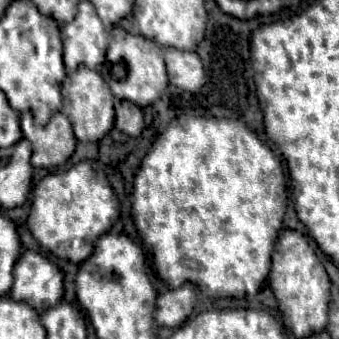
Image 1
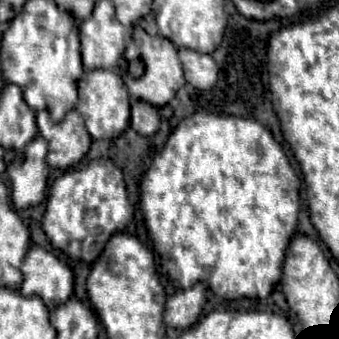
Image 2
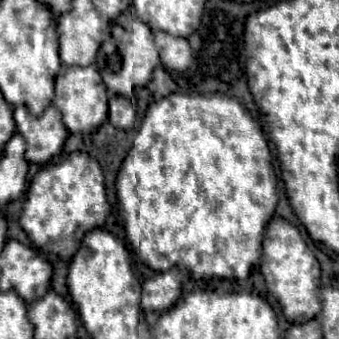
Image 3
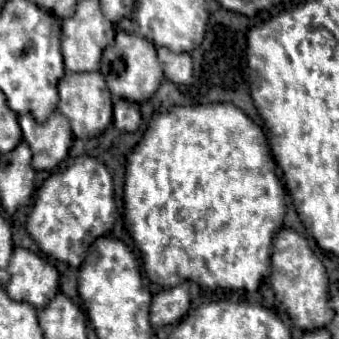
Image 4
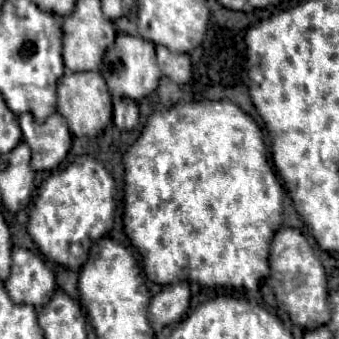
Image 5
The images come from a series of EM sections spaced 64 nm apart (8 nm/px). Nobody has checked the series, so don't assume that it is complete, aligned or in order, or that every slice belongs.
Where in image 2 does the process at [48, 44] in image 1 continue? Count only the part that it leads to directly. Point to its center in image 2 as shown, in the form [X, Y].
[41, 51]

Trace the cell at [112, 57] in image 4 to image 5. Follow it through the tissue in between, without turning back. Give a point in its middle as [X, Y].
[130, 68]

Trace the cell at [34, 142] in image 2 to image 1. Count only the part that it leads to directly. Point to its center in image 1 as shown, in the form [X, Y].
[12, 177]

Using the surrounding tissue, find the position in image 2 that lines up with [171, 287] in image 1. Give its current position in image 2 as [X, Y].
[182, 288]

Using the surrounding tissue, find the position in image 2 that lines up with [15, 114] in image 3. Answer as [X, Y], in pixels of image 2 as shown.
[37, 118]

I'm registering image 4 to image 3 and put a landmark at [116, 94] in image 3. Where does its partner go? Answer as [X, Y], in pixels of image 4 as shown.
[121, 99]

